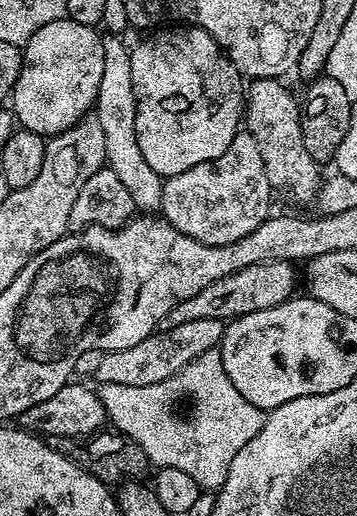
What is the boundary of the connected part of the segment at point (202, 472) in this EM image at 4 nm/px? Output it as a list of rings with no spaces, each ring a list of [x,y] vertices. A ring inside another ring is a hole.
[[[221,348],[204,351],[188,367],[174,377],[164,379],[160,383],[152,383],[148,387],[127,387],[125,383],[108,383],[97,390],[99,399],[104,403],[107,422],[117,432],[130,437],[144,451],[147,462],[158,469],[176,467],[176,471],[184,471],[191,479],[196,479],[199,490],[217,491],[222,488],[224,479],[228,479],[228,467],[232,467],[232,459],[240,452],[240,447],[251,439],[256,439],[260,427],[264,427],[266,413],[258,409],[240,391],[236,391],[231,370],[222,362]],[[182,396],[190,397],[190,421],[178,417],[174,408]]]

